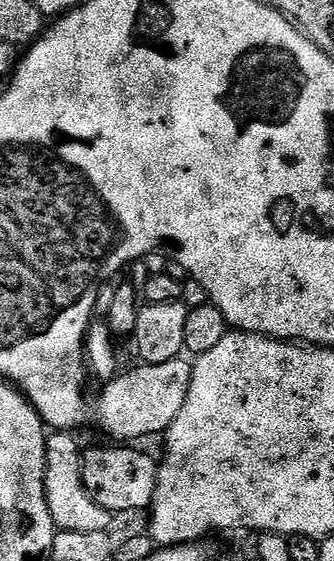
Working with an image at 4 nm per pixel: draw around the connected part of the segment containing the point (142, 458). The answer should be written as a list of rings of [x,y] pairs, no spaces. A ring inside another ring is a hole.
[[[131,445],[111,446],[115,447],[95,447],[92,451],[82,452],[80,477],[88,497],[112,513],[150,508],[155,491],[156,460],[151,460],[143,451],[134,451]]]

